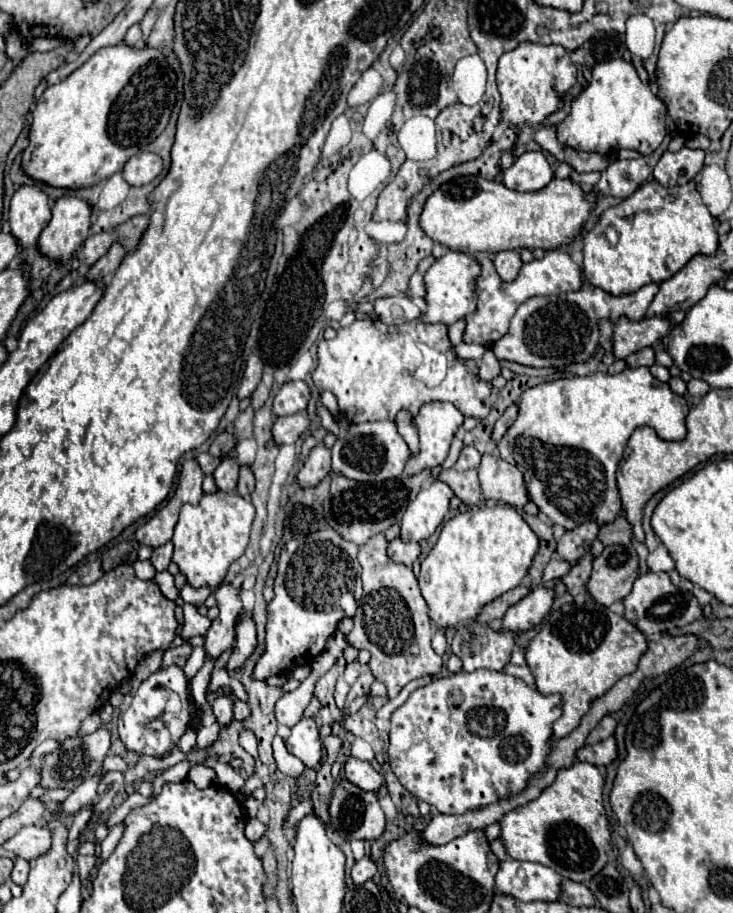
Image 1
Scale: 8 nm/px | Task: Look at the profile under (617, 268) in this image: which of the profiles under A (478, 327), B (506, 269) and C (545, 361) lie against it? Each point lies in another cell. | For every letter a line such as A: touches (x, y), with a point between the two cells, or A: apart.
A: touches (582, 274)
B: apart
C: touches (624, 293)

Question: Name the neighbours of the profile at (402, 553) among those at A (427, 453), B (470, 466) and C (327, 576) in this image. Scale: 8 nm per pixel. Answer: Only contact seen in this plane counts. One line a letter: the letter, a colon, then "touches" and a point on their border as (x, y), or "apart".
A: apart
B: apart
C: apart

